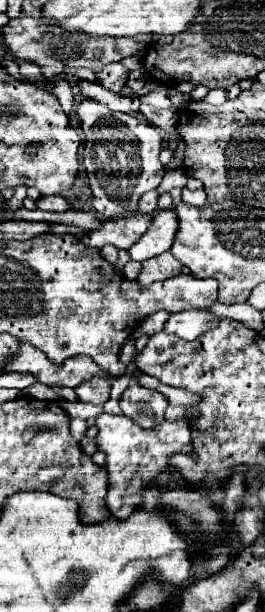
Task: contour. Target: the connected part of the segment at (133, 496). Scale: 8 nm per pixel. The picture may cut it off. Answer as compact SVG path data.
M103 413L97 417L99 427L99 449L107 455L107 471L109 471L109 493L105 499L107 509L117 519L127 519L133 511L141 505L141 491L147 487L153 487L157 481L157 475L161 471L169 471L171 457L175 453L185 453L191 459L197 461L197 455L191 445L191 429L187 419L175 419L175 421L161 421L153 429L143 429L135 425L125 415L109 415Z

